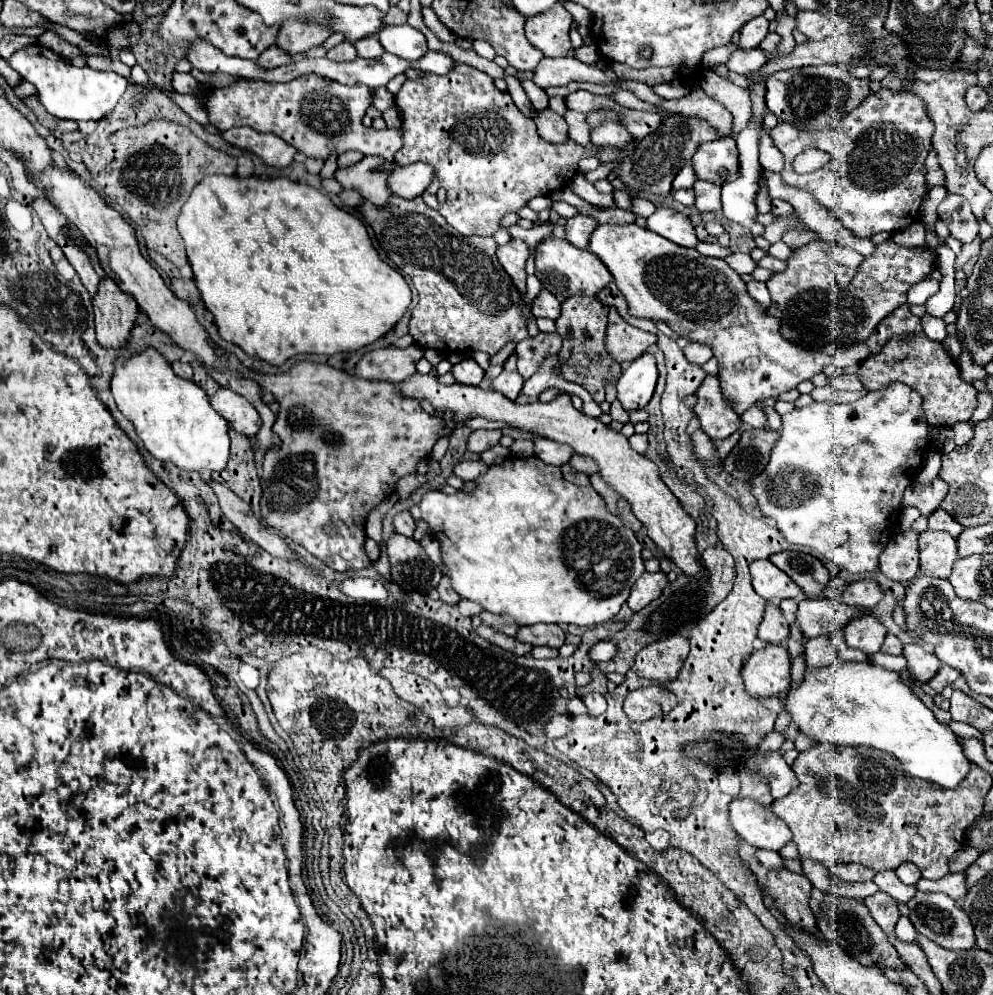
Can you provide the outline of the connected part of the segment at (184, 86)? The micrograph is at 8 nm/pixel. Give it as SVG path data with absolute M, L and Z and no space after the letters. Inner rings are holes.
M175 72L172 76L172 86L179 94L195 93L199 83L190 73Z

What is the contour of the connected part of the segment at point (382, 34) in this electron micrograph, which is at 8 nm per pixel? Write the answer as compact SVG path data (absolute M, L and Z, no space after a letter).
M383 25L377 37L387 53L399 55L403 59L413 61L427 51L427 41L423 33L419 33L411 25Z

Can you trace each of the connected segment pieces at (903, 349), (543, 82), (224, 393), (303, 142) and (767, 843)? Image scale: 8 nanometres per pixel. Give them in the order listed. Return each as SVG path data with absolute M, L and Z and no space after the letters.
M923 331L907 333L903 337L887 341L887 345L883 345L879 353L869 355L867 361L859 365L857 377L869 391L883 389L891 381L901 381L909 385L925 397L925 415L929 425L933 427L953 427L959 421L969 421L973 409L977 407L977 389L959 377L957 363L949 357L943 345L929 339Z
M543 57L543 61L535 69L533 83L537 87L559 87L571 81L589 81L597 85L615 85L621 81L615 71L601 71L595 65L581 63L575 57Z
M231 389L217 391L211 397L211 405L223 419L229 421L229 425L233 425L233 429L237 433L249 437L259 431L259 425L261 425L259 413L251 407L251 403L247 399L233 393Z
M297 77L289 83L265 83L237 79L235 83L219 89L211 89L203 95L203 107L207 109L209 123L219 131L231 129L235 125L247 125L261 133L273 133L297 147L307 157L327 159L329 153L345 153L357 149L363 155L383 157L393 165L388 187L407 199L421 195L433 179L433 167L417 163L411 167L399 167L393 159L397 149L403 145L403 129L373 129L363 127L361 117L371 105L371 91L365 85L339 85L337 81L327 81L325 77Z
M751 797L733 799L729 815L739 837L757 849L779 851L791 841L789 827L771 813L771 807L765 807Z

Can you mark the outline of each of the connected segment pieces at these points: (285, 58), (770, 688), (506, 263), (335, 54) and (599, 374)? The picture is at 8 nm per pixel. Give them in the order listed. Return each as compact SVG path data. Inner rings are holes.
M271 45L267 51L261 53L261 57L257 59L257 63L259 63L261 67L265 67L265 69L273 69L273 67L291 63L291 55L289 55L289 53L283 53L277 45Z
M765 645L753 651L741 669L745 687L753 697L779 697L791 685L791 659L783 645Z
M511 239L507 245L497 247L497 259L511 275L515 287L525 293L525 261L529 259L529 247L521 239Z
M343 41L343 43L339 43L337 47L329 49L325 57L327 57L327 59L333 59L333 61L351 61L351 59L357 57L355 45L351 45L349 41Z
M569 297L561 305L561 315L557 319L557 333L563 337L563 347L559 351L561 357L561 373L565 379L583 385L597 403L605 401L603 379L611 377L617 381L621 373L621 365L611 359L605 349L605 327L607 327L607 311L597 297Z

